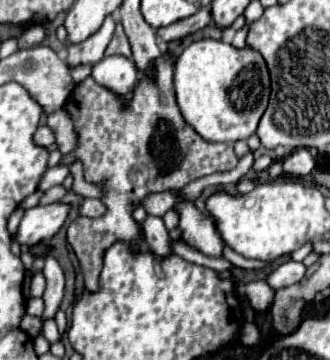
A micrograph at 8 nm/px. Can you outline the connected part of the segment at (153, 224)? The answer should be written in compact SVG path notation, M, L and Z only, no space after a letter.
M147 214L145 222L141 224L143 232L145 232L145 238L147 238L147 244L149 244L149 250L157 256L169 256L173 250L169 246L169 232L163 224L163 218L161 216L153 216L153 214Z

